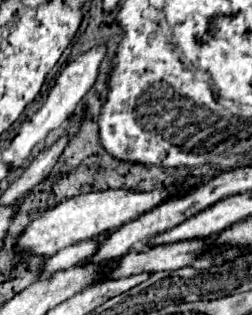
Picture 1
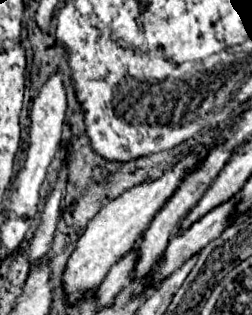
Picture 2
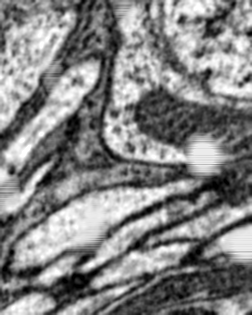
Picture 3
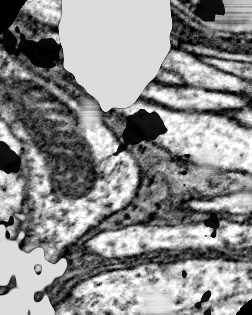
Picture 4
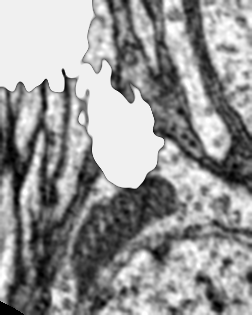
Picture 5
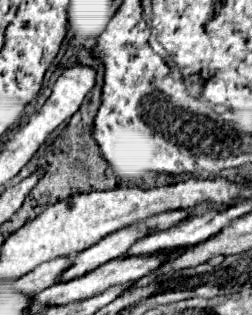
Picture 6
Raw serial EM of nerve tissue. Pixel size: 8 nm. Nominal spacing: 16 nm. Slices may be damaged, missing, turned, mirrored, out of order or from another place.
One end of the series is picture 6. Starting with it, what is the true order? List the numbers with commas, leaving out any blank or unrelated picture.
6, 5, 4, 3, 2, 1

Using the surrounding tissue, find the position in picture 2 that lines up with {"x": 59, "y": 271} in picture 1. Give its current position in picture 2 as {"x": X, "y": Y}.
{"x": 117, "y": 290}

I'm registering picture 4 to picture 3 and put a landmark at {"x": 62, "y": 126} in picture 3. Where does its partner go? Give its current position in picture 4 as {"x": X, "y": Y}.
{"x": 155, "y": 223}

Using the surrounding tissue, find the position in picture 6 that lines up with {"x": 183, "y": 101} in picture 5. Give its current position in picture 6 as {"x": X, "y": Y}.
{"x": 58, "y": 129}

